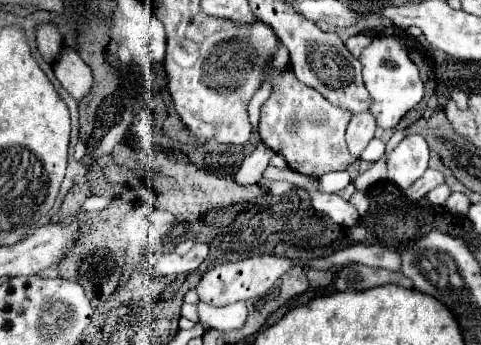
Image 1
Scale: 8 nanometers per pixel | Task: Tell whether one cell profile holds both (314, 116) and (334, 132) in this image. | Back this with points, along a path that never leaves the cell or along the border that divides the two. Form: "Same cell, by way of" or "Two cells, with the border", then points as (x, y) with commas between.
Same cell, by way of (326, 124)

